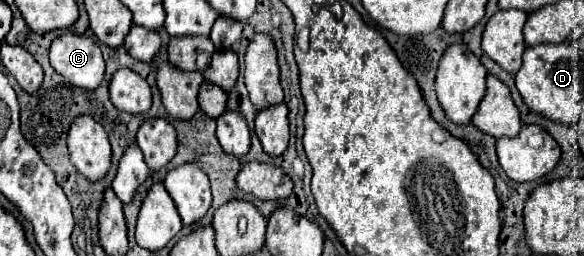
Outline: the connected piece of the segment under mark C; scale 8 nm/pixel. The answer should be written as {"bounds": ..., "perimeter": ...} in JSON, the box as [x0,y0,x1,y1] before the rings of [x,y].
{"bounds":[49,32,105,90],"perimeter":[[[65,32],[51,44],[49,52],[51,66],[67,82],[83,90],[97,90],[103,82],[105,62],[99,46],[87,38],[73,32]]]}

